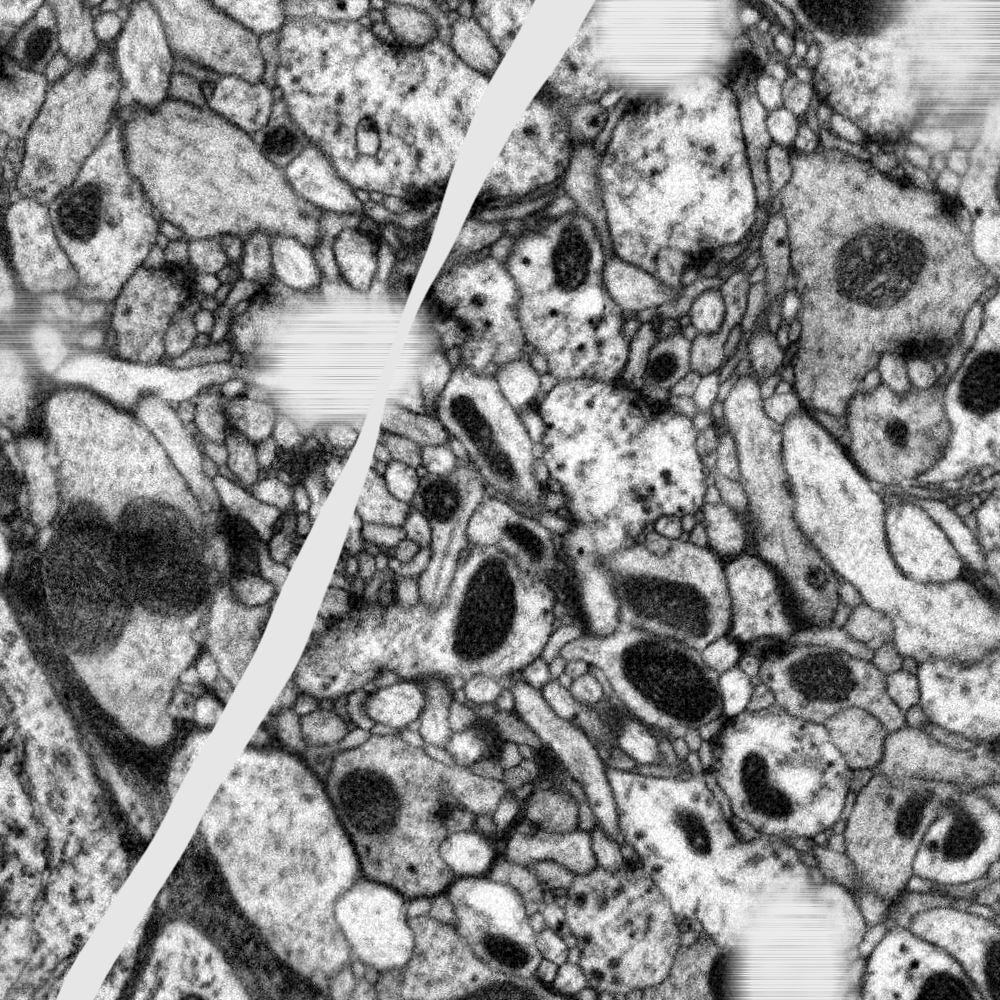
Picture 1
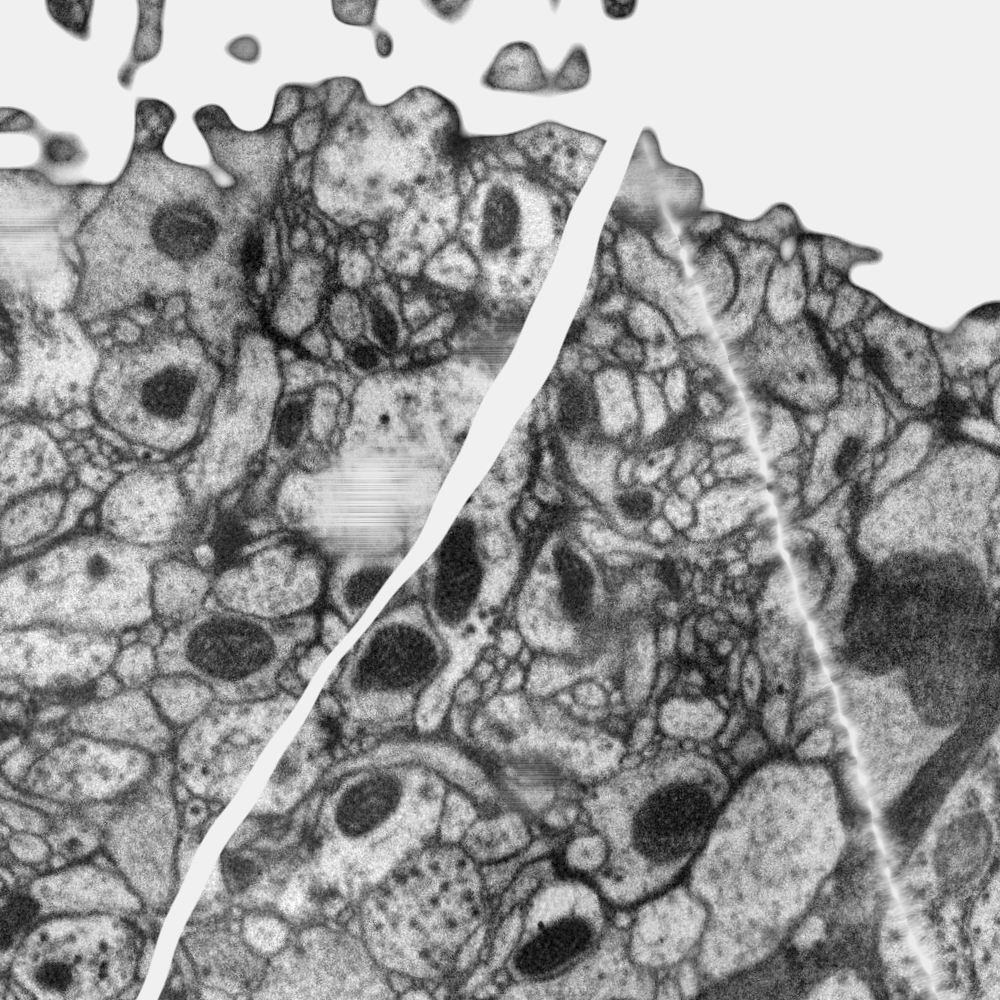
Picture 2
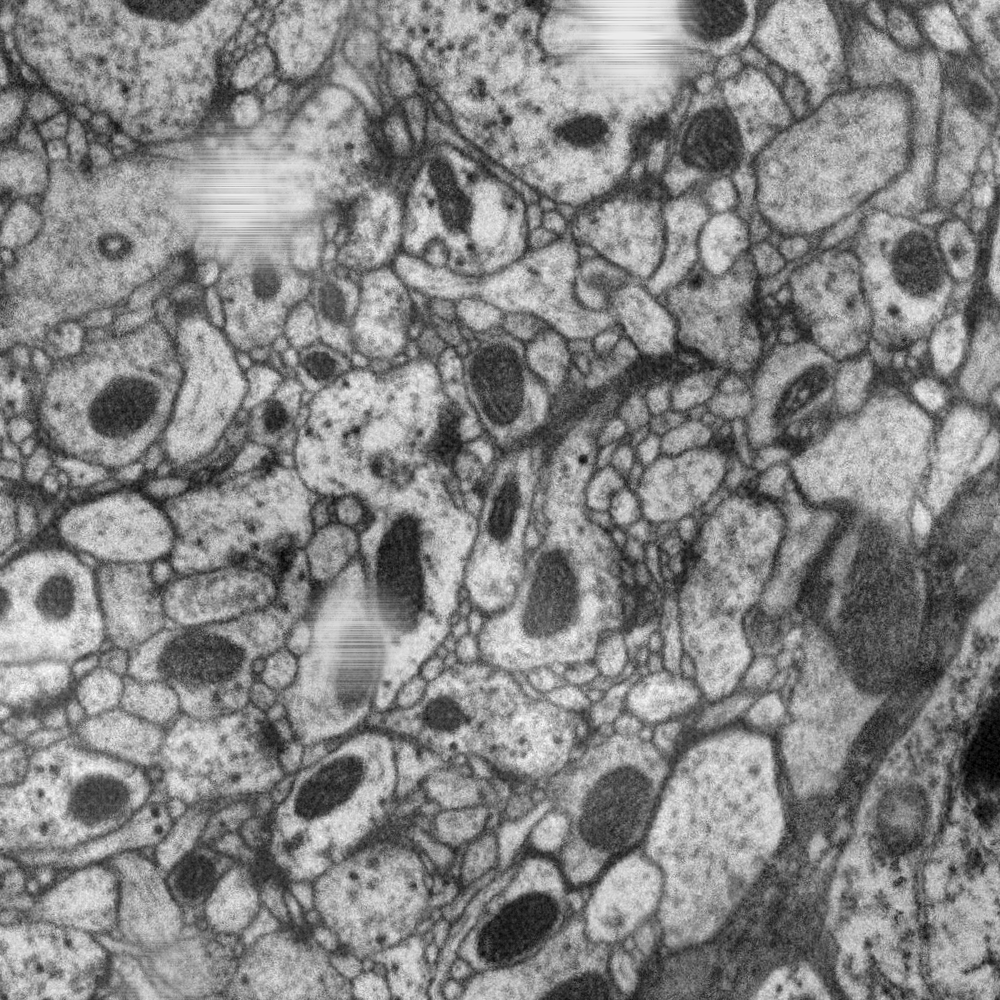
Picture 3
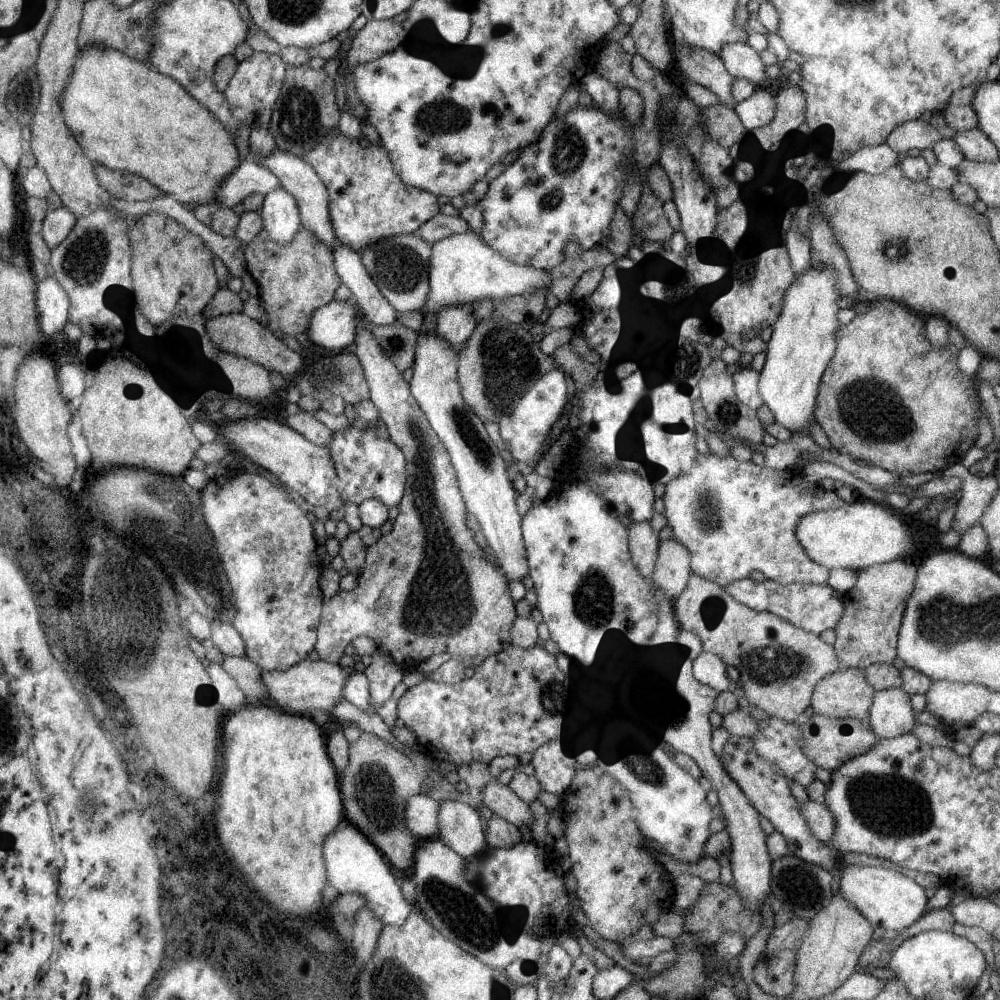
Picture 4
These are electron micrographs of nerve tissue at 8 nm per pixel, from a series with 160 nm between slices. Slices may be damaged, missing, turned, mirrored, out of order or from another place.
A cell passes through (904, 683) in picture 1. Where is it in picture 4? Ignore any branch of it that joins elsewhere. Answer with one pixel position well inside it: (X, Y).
(892, 715)

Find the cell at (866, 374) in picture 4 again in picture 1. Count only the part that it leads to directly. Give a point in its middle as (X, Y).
(894, 436)

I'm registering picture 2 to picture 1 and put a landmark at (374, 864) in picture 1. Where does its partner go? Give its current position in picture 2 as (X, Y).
(669, 882)

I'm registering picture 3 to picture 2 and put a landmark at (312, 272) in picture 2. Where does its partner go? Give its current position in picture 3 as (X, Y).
(267, 287)

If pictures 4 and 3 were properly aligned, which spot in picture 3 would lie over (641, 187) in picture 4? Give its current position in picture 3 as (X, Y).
(366, 187)

